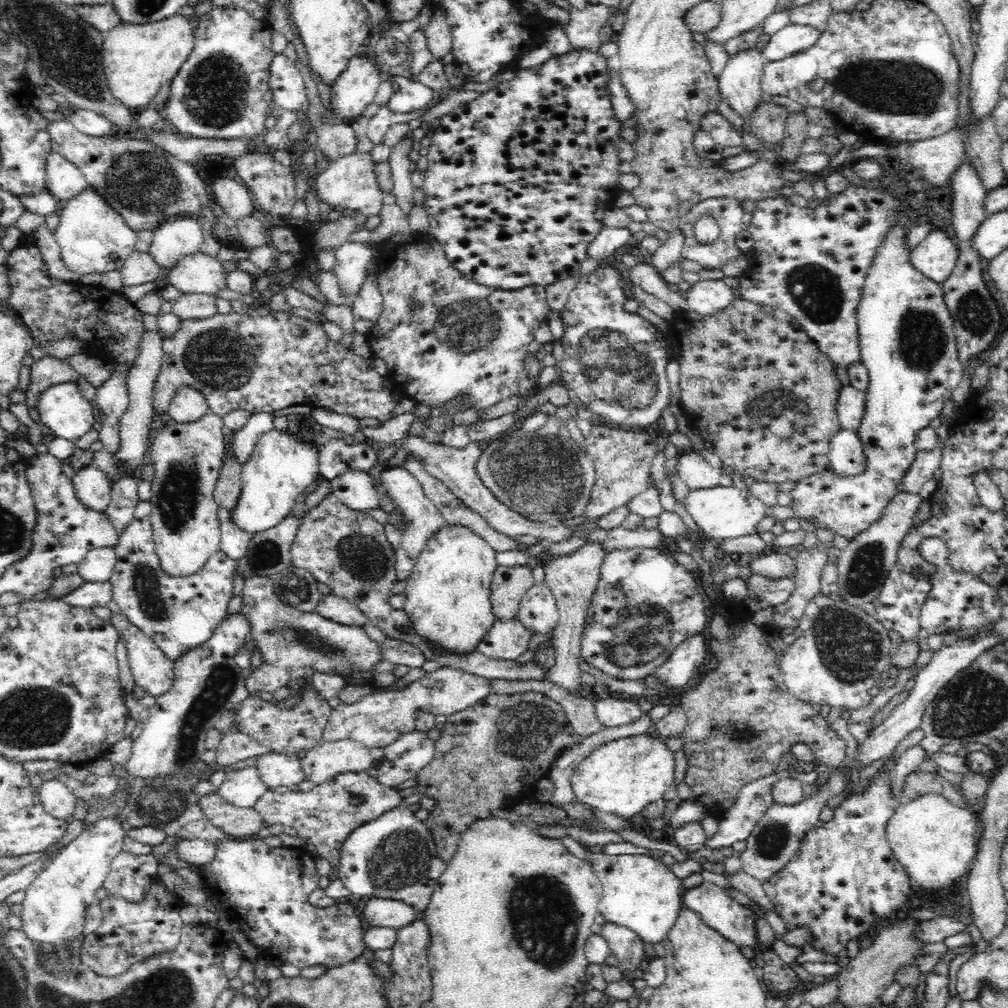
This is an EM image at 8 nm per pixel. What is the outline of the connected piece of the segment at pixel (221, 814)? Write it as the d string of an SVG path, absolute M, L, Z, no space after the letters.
M216 789L201 796L197 805L215 827L238 840L258 834L265 823L254 807L236 807L222 799Z

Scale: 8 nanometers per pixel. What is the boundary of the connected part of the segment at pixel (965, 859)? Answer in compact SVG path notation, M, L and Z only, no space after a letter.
M930 792L908 803L899 803L890 817L886 836L894 856L910 877L911 884L924 892L938 892L964 876L971 867L979 839L979 820L975 809L960 808L947 798Z

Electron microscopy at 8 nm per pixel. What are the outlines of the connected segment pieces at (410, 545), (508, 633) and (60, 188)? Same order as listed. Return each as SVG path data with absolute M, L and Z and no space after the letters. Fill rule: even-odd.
M392 467L386 469L380 475L383 487L387 495L396 503L396 506L403 512L403 522L407 525L404 528L400 545L404 547L410 559L417 560L419 552L426 546L427 540L442 527L446 525L446 519L440 514L438 507L426 496L423 491L420 479L408 472L404 467Z
M517 619L496 620L484 640L478 643L477 651L493 660L516 660L529 650L528 645L534 635L535 632L527 632Z
M53 152L46 164L46 191L57 201L66 202L81 194L88 185L82 172L59 153Z

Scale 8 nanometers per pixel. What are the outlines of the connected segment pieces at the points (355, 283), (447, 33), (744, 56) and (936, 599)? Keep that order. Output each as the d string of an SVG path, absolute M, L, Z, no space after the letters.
M346 241L336 249L332 271L338 277L342 297L356 296L360 292L368 264L381 258L382 253L380 248L370 247L368 242Z
M434 6L430 10L430 22L424 33L433 60L440 61L453 49L453 36L450 25L447 23L447 17L442 15L439 6Z
M756 47L738 51L735 55L729 55L726 66L718 76L719 91L726 104L736 111L743 119L753 113L762 101L761 80L764 66L767 60Z
M938 537L922 539L919 551L926 562L937 568L931 575L931 589L919 614L919 624L929 635L943 635L945 632L959 630L984 630L1002 619L1002 606L1005 604L998 594L998 587L986 584L976 575L952 569L948 564L950 549L946 541Z

